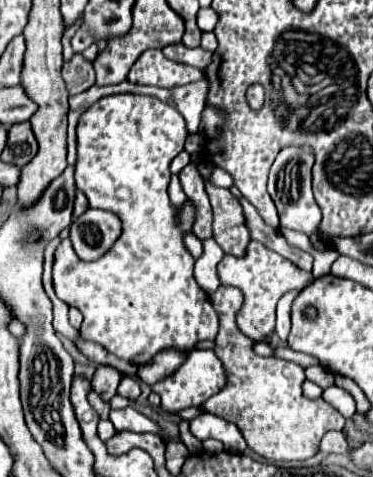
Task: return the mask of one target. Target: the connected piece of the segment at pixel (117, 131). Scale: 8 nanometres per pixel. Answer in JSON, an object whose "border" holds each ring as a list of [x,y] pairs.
{"border":[[[116,94],[100,98],[80,116],[78,124],[78,190],[88,196],[90,208],[114,210],[124,218],[124,232],[114,246],[94,262],[82,262],[70,239],[63,239],[54,252],[52,284],[62,302],[82,312],[84,322],[80,334],[86,340],[102,344],[108,352],[136,366],[150,362],[160,350],[178,348],[188,352],[196,342],[214,340],[218,334],[218,312],[208,294],[196,284],[192,276],[194,258],[184,246],[184,232],[192,230],[196,208],[192,202],[176,208],[168,198],[170,162],[184,150],[186,136],[186,120],[182,114],[152,96]]]}

